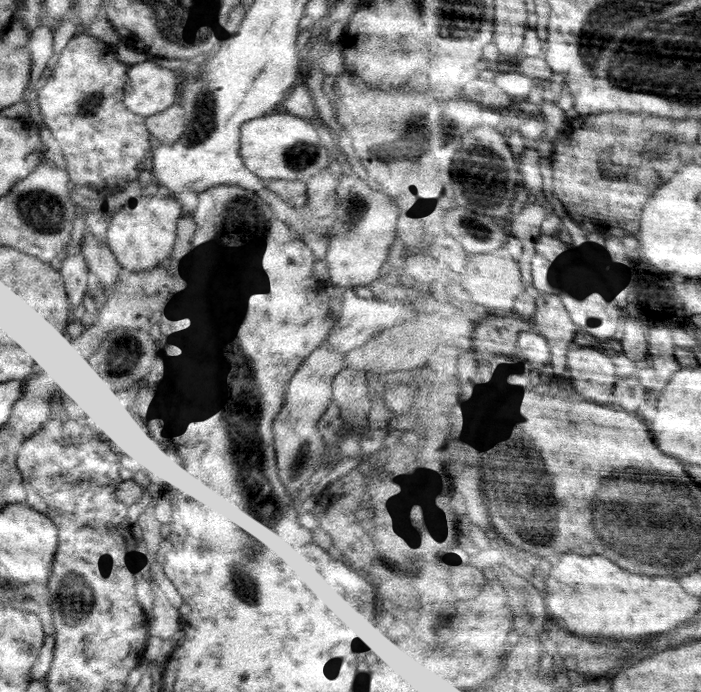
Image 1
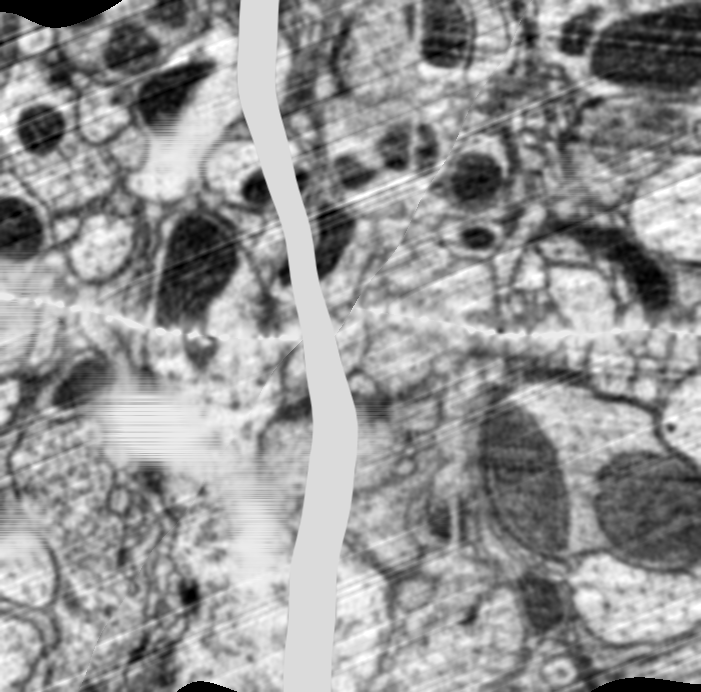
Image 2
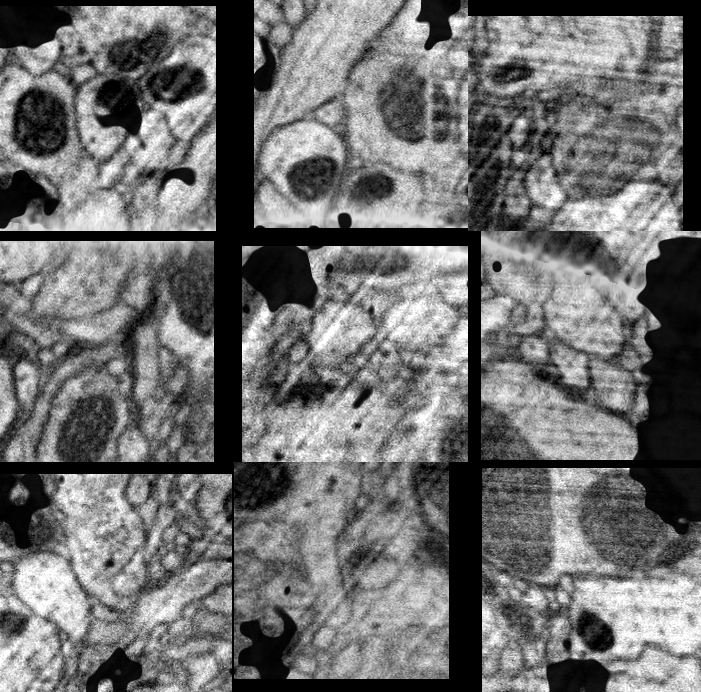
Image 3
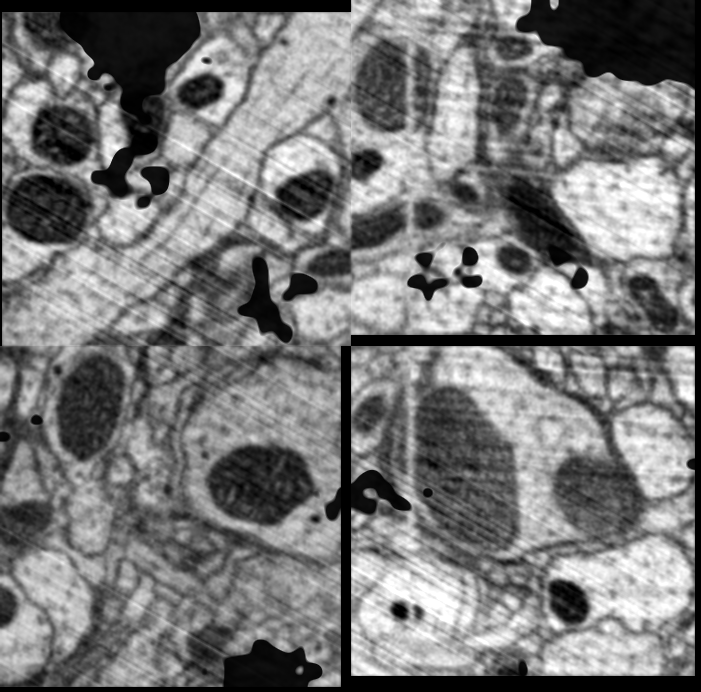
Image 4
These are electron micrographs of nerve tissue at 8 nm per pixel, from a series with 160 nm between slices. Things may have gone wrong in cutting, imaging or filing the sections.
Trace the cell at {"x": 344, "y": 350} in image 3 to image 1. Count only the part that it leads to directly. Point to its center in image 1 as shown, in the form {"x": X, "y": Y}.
{"x": 300, "y": 454}

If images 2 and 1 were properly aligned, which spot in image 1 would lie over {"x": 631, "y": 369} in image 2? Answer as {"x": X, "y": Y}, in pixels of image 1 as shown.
{"x": 615, "y": 377}

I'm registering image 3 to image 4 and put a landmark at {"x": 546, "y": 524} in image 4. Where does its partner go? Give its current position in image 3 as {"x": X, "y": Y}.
{"x": 575, "y": 547}

